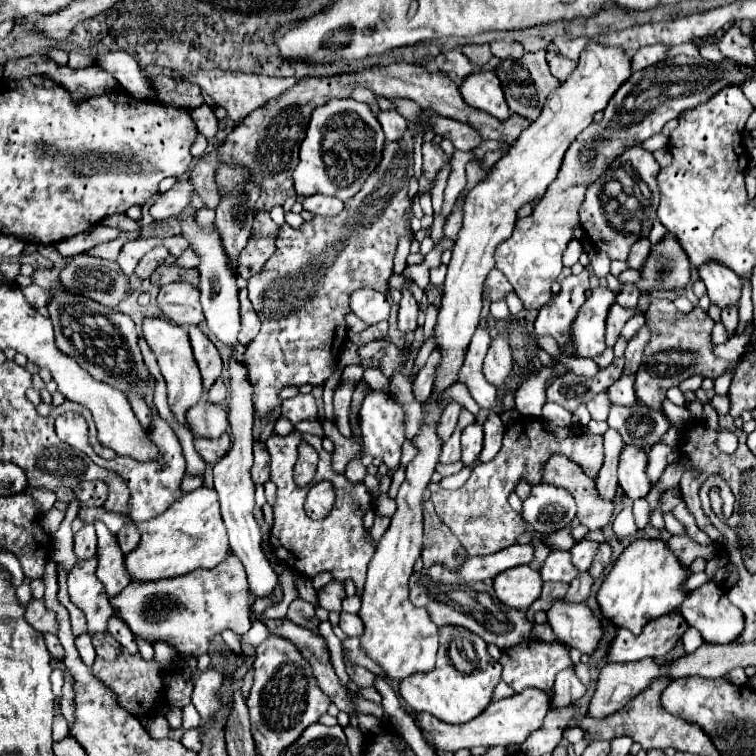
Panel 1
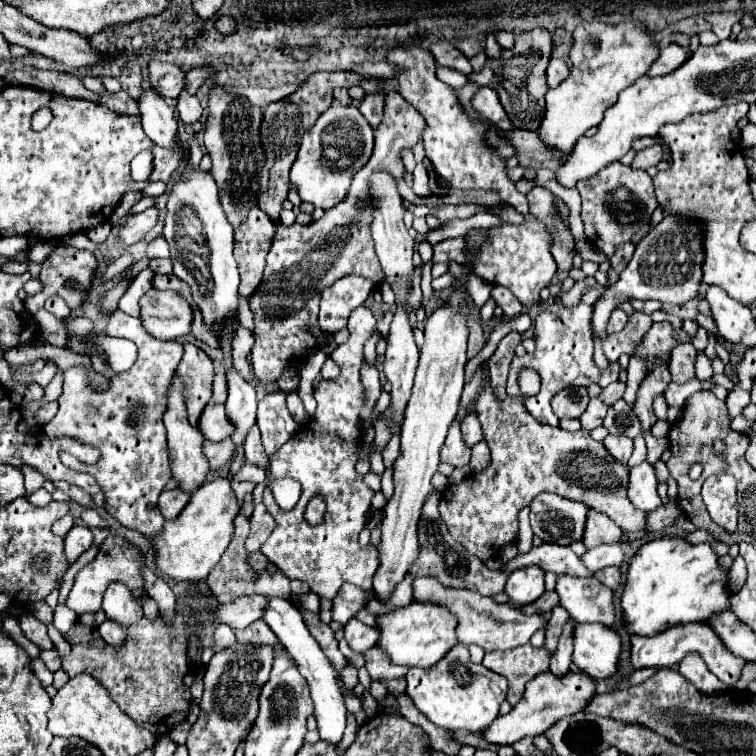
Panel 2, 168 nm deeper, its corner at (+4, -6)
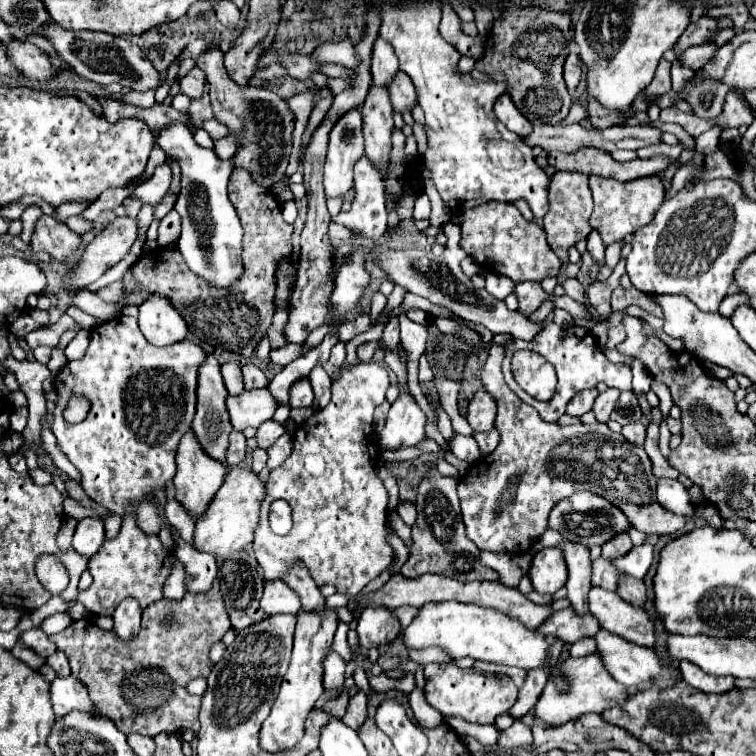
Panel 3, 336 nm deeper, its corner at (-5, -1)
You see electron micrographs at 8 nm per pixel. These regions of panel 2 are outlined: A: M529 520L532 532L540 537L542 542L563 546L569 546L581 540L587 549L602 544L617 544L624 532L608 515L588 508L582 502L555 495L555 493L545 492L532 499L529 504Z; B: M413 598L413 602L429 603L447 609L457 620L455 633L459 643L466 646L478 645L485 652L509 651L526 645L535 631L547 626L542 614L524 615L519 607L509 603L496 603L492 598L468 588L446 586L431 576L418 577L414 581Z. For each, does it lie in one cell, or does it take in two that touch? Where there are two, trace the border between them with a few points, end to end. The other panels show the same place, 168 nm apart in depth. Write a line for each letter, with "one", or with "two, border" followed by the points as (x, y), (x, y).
A: two, border (588, 508), (582, 531), (582, 539)
B: one

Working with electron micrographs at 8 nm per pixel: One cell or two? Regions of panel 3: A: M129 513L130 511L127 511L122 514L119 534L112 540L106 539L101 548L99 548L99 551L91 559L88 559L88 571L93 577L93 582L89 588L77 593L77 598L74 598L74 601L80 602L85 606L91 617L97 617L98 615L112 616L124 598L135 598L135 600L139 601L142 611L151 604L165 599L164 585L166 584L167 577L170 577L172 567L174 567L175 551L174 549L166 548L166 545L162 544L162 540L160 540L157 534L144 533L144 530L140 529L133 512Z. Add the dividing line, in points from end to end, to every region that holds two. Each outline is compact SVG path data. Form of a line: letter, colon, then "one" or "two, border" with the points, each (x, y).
A: one

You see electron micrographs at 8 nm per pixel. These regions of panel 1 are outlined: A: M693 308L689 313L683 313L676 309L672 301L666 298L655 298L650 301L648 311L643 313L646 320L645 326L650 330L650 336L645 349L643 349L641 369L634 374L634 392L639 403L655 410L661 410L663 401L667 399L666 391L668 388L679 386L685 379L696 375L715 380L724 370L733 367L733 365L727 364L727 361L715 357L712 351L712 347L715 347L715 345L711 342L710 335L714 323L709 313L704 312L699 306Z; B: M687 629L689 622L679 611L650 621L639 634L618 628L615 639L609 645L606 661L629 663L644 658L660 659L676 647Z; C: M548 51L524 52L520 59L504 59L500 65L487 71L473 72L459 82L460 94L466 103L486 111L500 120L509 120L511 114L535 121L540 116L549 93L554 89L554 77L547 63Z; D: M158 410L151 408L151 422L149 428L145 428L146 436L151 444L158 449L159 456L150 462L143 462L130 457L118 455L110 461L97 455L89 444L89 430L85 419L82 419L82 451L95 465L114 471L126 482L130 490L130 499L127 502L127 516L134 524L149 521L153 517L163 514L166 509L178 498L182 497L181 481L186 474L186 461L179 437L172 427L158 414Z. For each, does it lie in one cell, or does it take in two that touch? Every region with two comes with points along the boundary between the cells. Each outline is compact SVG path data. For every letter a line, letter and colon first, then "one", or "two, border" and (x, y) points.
A: one
B: one
C: two, border (492, 68), (499, 80), (505, 102), (511, 113)
D: one

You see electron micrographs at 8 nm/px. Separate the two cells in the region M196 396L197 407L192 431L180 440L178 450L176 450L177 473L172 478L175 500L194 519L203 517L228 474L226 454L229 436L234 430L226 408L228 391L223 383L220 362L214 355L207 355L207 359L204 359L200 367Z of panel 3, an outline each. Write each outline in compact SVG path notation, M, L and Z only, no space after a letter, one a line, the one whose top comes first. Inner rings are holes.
M207 355L203 365L198 372L198 388L196 391L197 407L192 423L192 431L196 441L199 442L203 452L214 458L221 465L227 466L226 454L228 450L229 436L234 430L226 408L226 398L228 391L223 383L220 371L220 362L214 355Z
M189 431L180 440L178 450L176 450L176 462L177 473L172 478L175 488L175 500L185 508L185 511L191 518L197 519L203 517L219 487L223 484L229 467L221 465L214 458L207 456L203 452L203 448L201 448L199 442L196 441L193 431Z

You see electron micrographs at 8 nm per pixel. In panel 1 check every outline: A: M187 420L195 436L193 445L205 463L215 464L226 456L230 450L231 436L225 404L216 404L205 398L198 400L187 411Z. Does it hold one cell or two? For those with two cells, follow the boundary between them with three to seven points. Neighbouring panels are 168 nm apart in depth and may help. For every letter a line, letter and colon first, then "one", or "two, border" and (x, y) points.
A: two, border (227, 431), (216, 438), (203, 438), (201, 436), (195, 438)

